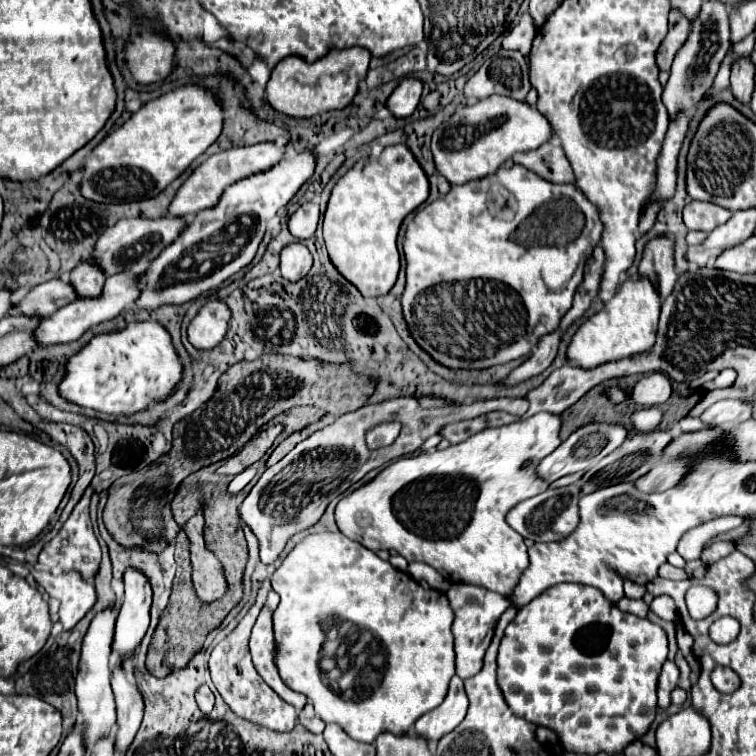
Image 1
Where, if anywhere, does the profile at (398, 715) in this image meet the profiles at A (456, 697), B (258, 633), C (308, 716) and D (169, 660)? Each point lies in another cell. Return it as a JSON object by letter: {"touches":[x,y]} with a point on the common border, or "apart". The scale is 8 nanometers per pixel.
{"A":{"touches":[436,706]},"B":{"touches":[275,650]},"C":{"touches":[315,712]},"D":"apart"}

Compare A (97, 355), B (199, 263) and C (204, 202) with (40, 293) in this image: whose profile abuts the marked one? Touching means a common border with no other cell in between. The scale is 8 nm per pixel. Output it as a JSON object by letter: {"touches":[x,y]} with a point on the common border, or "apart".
{"A":"apart","B":"apart","C":"apart"}

